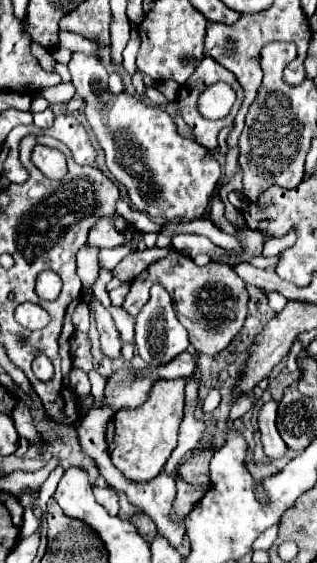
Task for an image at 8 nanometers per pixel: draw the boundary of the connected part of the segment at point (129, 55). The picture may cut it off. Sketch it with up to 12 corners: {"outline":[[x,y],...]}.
{"outline":[[133,31],[125,51],[123,67],[129,75],[133,75],[139,35]]}

